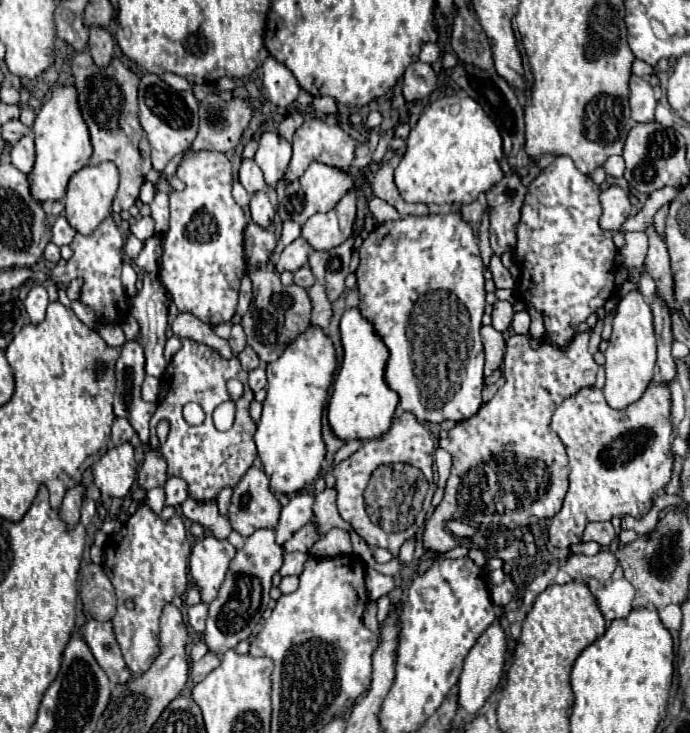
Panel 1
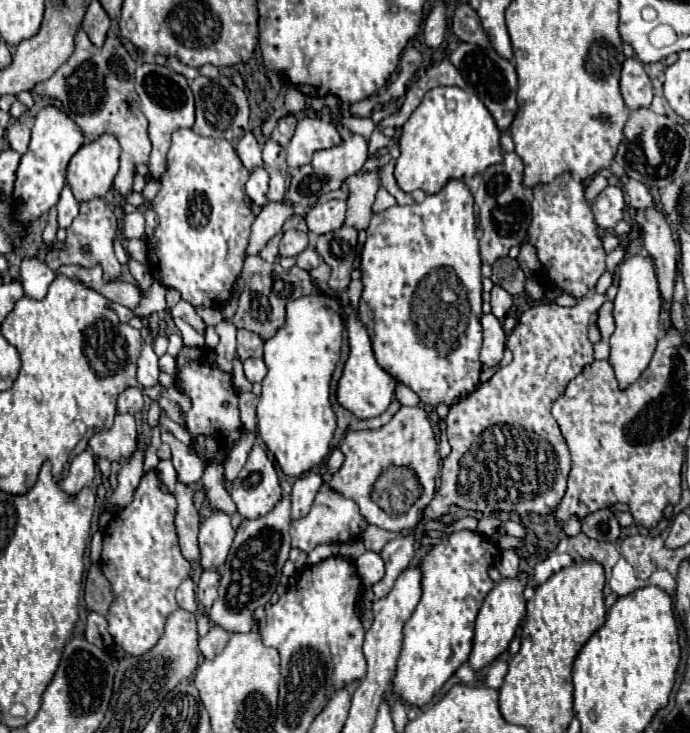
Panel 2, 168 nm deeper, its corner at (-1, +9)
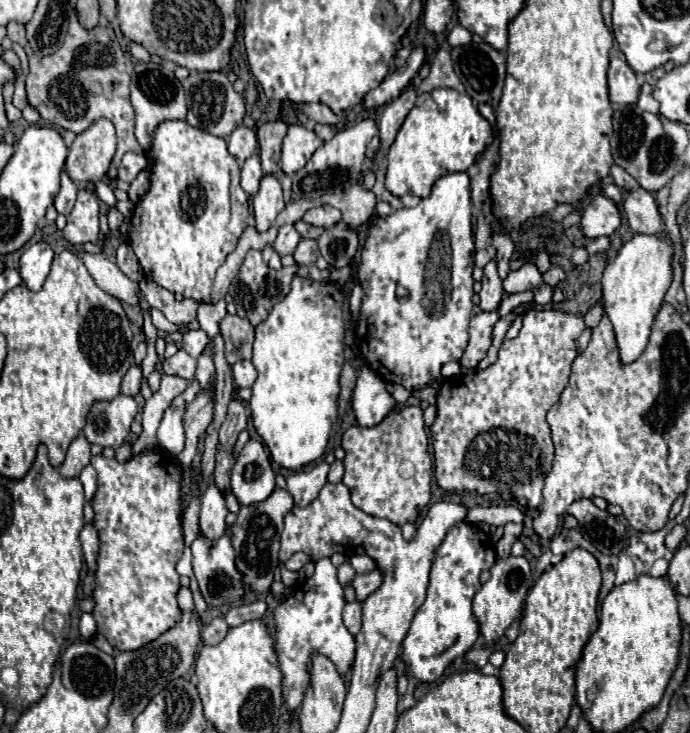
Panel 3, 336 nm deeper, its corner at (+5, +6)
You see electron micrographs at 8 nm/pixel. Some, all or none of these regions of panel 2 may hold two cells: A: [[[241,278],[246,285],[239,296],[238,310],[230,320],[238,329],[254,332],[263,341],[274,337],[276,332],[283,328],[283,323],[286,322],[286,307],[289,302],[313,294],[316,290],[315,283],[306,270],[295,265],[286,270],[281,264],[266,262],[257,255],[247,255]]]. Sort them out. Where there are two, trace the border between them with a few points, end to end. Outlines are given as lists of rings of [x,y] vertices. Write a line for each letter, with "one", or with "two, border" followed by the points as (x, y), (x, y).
A: one

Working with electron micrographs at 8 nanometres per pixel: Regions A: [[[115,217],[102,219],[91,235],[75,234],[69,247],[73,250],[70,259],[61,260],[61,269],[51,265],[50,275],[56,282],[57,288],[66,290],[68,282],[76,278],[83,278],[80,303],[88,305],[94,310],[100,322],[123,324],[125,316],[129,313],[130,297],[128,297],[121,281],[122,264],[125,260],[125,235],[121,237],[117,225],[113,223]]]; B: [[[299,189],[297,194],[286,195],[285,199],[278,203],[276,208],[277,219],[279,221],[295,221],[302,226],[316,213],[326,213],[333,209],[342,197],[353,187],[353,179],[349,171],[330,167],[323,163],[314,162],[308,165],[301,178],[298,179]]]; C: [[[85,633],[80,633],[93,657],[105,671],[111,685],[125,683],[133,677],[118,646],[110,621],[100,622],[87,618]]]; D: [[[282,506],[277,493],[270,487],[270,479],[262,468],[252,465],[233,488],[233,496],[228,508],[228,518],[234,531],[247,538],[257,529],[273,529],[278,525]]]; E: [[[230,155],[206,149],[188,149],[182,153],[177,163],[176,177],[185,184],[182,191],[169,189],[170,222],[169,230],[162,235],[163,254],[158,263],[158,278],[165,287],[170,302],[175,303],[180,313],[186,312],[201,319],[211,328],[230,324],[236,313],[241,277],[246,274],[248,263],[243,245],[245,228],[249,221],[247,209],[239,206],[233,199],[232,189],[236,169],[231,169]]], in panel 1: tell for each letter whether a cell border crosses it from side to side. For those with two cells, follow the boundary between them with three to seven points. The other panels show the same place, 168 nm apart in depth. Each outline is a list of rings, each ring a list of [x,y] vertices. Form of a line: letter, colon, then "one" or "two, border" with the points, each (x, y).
A: one
B: one
C: one
D: one
E: one

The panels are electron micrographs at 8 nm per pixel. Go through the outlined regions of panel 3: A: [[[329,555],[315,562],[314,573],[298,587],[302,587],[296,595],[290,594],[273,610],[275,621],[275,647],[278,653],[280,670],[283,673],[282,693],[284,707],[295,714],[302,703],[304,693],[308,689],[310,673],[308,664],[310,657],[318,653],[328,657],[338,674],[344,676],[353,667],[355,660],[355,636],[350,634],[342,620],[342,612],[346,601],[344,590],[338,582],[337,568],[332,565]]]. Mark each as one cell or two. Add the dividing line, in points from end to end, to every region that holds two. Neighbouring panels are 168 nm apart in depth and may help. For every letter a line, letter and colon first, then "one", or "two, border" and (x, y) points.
A: one

